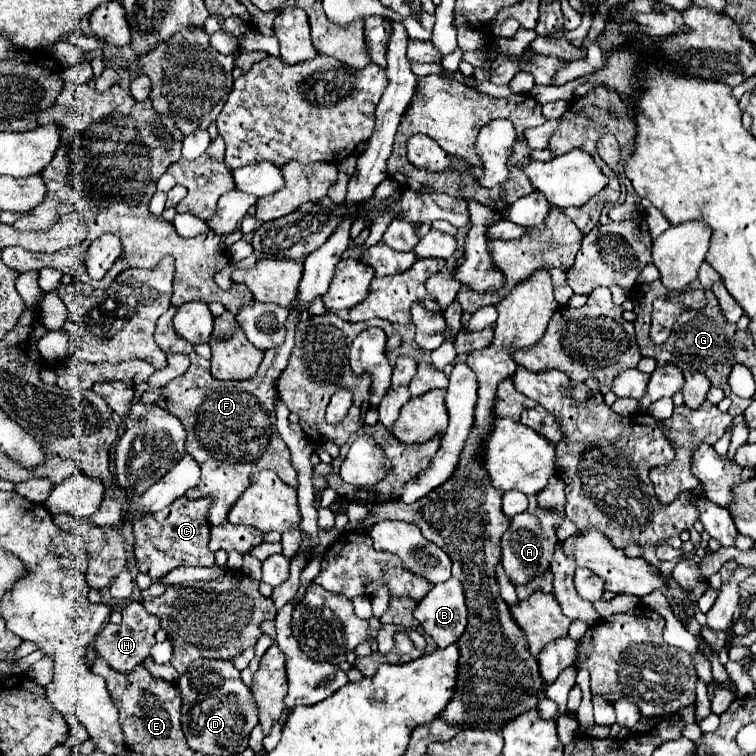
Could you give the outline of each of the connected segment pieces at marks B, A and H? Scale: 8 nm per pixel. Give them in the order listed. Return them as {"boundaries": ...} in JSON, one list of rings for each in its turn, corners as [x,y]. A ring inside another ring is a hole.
{"boundaries":[[[[456,578],[436,584],[420,600],[414,618],[436,640],[438,648],[454,644],[462,636],[468,618],[462,584]]],[[[536,508],[536,512],[526,510],[512,518],[508,532],[504,532],[504,536],[502,536],[502,566],[514,584],[524,584],[530,578],[540,576],[548,570],[554,548],[556,548],[556,528],[560,524],[560,518],[562,516],[558,510],[542,510],[542,508]],[[552,520],[554,520],[554,524],[550,524]],[[542,524],[544,524],[544,528],[542,528]]],[[[130,602],[126,610],[122,610],[122,622],[120,624],[106,624],[96,642],[92,644],[92,650],[98,658],[106,660],[106,664],[110,668],[116,668],[116,672],[128,674],[132,672],[132,668],[136,668],[138,664],[142,664],[148,656],[150,656],[150,648],[156,644],[154,640],[154,632],[160,628],[160,620],[156,620],[156,616],[150,616],[144,606],[140,602]]]]}

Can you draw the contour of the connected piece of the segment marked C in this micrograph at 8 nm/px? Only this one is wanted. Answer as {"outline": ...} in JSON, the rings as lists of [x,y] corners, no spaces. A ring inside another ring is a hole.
{"outline":[[[176,498],[168,508],[148,514],[144,518],[132,518],[126,516],[128,522],[134,526],[134,556],[136,566],[140,572],[148,574],[152,582],[168,574],[170,570],[178,566],[212,566],[214,564],[214,552],[208,548],[210,540],[210,524],[206,520],[206,512],[212,500],[188,500],[188,498]]]}

